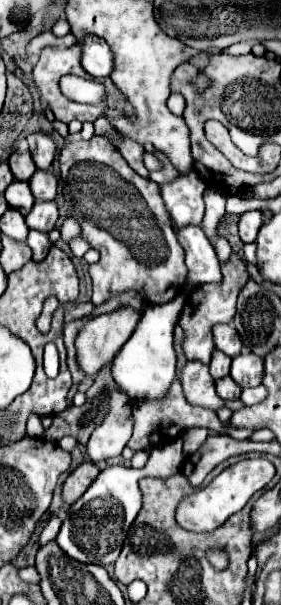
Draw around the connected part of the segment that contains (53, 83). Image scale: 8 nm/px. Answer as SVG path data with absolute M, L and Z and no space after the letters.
M77 44L71 46L71 48L43 48L41 58L39 58L39 62L35 64L35 68L33 68L35 86L37 86L39 94L41 94L41 102L45 102L45 104L51 108L51 112L55 114L55 118L57 118L59 122L65 122L65 124L69 124L71 120L95 122L99 116L105 114L107 108L121 108L128 118L133 118L131 105L121 92L115 90L115 86L113 86L110 77L96 79L97 82L102 83L103 86L107 88L107 98L105 98L105 102L101 102L101 104L79 104L79 102L67 100L67 98L59 92L59 78L61 78L63 74L77 74L77 76L81 76L81 78L89 78L89 74L87 74L87 72L83 70L83 66L81 66L81 48L79 48Z

